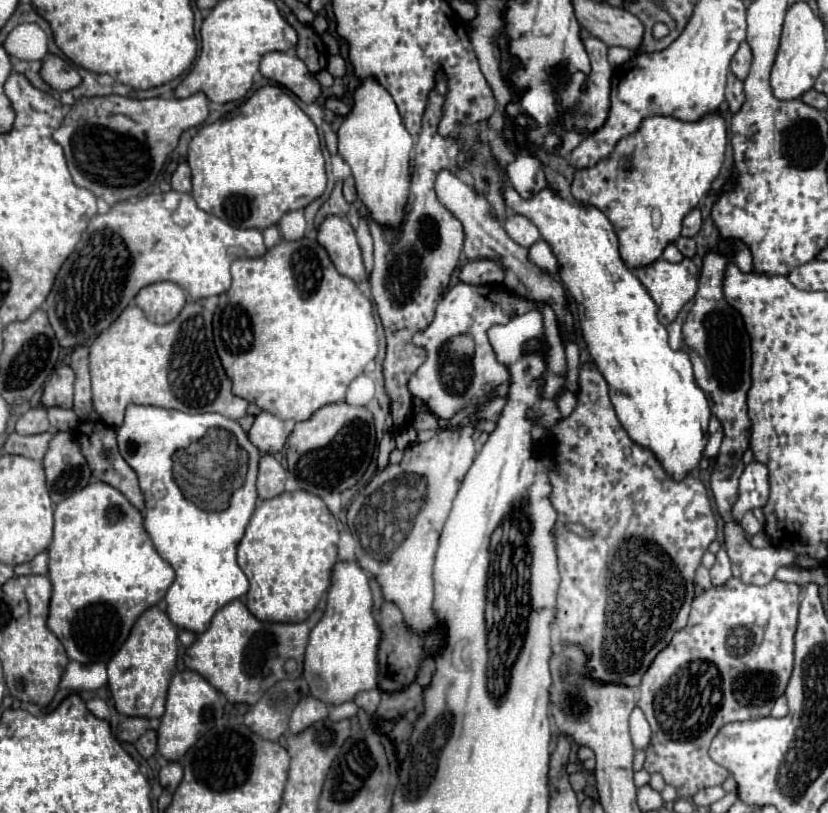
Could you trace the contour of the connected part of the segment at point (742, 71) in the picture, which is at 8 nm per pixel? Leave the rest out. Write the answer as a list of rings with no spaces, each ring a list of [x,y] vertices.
[[[744,42],[744,44],[740,46],[740,50],[734,54],[732,64],[730,64],[730,70],[736,74],[736,78],[744,80],[744,78],[748,76],[750,62],[752,62],[752,50],[750,50],[750,46]]]

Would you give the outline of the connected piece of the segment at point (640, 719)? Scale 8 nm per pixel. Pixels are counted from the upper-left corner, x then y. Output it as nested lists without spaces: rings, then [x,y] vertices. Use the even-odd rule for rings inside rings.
[[[638,706],[630,714],[630,736],[636,748],[646,748],[650,742],[650,726]]]

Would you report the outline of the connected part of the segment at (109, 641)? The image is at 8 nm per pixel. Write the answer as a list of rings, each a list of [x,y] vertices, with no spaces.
[[[104,482],[88,484],[86,488],[78,490],[78,494],[72,494],[54,508],[54,538],[48,548],[48,556],[48,576],[54,588],[50,600],[48,628],[64,644],[68,658],[82,664],[106,664],[128,638],[130,628],[134,626],[138,616],[144,610],[156,606],[166,596],[176,576],[174,568],[166,560],[162,560],[156,548],[152,546],[152,540],[142,524],[142,514],[126,500],[126,496],[120,490]]]

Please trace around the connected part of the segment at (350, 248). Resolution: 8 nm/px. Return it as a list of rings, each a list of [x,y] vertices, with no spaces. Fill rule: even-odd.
[[[328,216],[320,230],[318,230],[318,242],[326,248],[330,260],[334,262],[336,270],[356,284],[364,282],[368,272],[364,268],[362,250],[358,246],[356,234],[346,218],[340,216]]]

